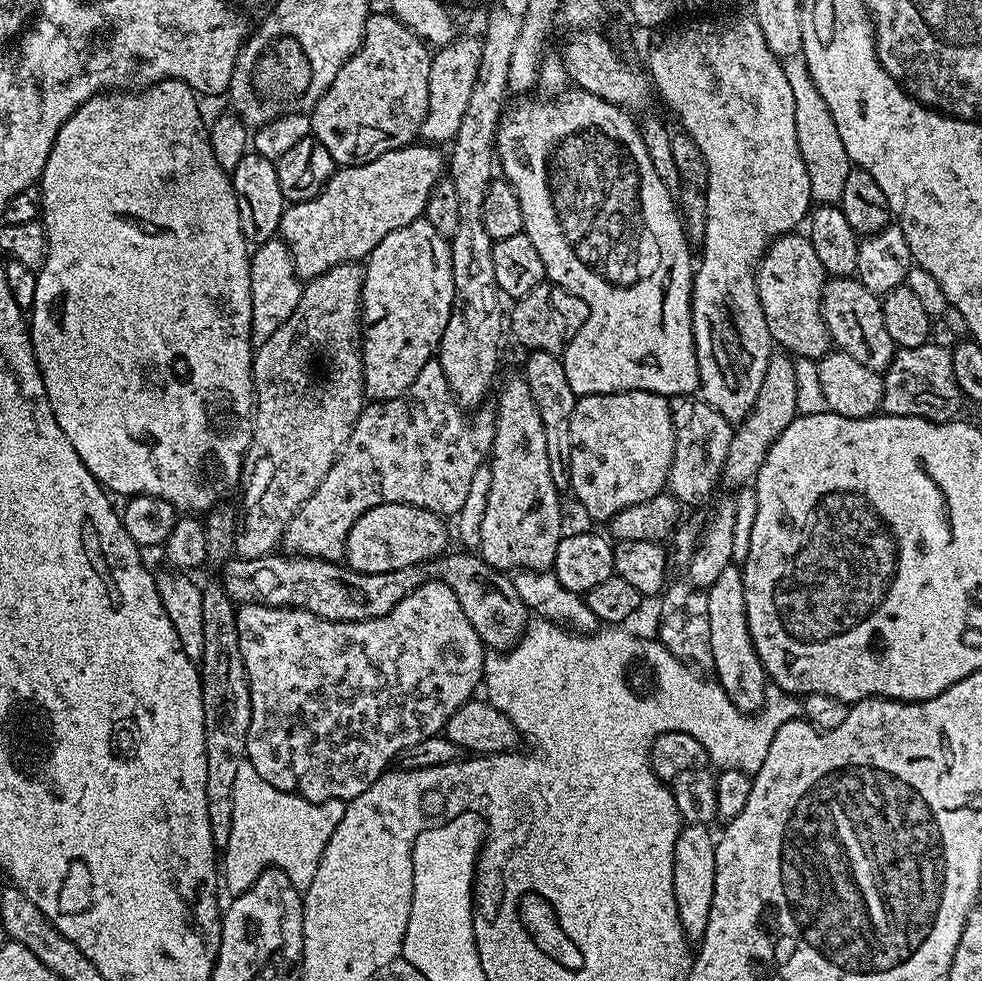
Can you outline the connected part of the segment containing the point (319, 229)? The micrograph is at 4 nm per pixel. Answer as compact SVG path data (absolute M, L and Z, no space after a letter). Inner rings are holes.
M413 142L404 148L390 150L367 164L337 167L324 189L314 198L289 203L280 219L278 236L290 250L294 258L294 270L301 281L313 280L339 264L363 261L374 250L374 246L386 238L386 234L394 234L394 230L402 230L402 226L410 226L410 222L421 219L430 198L430 190L434 190L446 168L445 153L440 151L439 147L431 143Z

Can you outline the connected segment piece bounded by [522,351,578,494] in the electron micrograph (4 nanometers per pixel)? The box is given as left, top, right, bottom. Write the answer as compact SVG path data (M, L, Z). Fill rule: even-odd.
M529 351L524 360L522 375L530 386L530 398L538 406L538 418L542 418L542 430L546 433L546 454L550 454L550 478L554 478L556 491L564 494L571 489L570 478L570 414L574 414L574 406L578 393L572 389L570 378L566 378L564 361L560 356L549 352Z

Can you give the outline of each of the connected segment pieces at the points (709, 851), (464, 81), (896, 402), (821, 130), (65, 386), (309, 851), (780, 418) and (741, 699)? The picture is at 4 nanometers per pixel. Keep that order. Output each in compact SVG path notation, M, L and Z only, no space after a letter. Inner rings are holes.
M684 824L674 846L674 900L678 906L682 930L692 942L699 942L706 934L706 922L714 902L716 840L708 831L702 824Z
M457 35L447 46L435 49L430 62L430 90L428 91L428 109L420 127L420 136L433 145L451 142L458 134L458 126L462 126L462 114L466 114L466 105L470 102L470 94L474 94L474 82L478 78L478 62L482 62L484 41L479 35Z
M929 342L913 348L897 348L895 356L884 369L884 393L881 409L889 416L917 416L927 420L950 420L961 415L962 397L954 382L952 349Z
M803 52L783 57L782 63L786 78L790 82L790 91L794 94L794 126L798 150L802 154L802 162L806 162L806 174L810 174L813 201L820 204L836 204L842 194L842 185L846 182L846 174L850 167L846 146L842 146L838 126L834 126L834 118L826 102L822 94L818 94L818 88L810 78Z
M157 80L149 83L145 92L136 93L136 90L112 90L107 94L92 96L84 104L79 105L74 114L58 130L58 134L52 141L50 154L44 159L44 169L38 177L38 191L40 194L40 211L48 253L44 259L44 265L36 273L36 285L34 286L34 302L30 309L30 335L32 349L36 355L36 362L40 365L40 373L46 386L46 394L50 406L54 410L54 418L58 426L62 426L62 434L70 438L70 446L82 458L86 470L94 474L101 486L109 493L117 497L131 498L133 496L161 496L166 502L170 502L177 510L184 514L204 514L217 503L216 488L212 484L200 484L200 472L217 472L228 484L239 485L244 470L244 455L252 441L252 418L254 415L254 397L252 394L252 357L254 345L252 342L252 303L250 302L250 245L242 234L242 222L238 222L238 198L232 189L232 178L229 173L218 166L214 158L214 150L208 141L208 132L205 131L206 120L200 117L200 104L196 101L197 93L189 86L187 80Z
M244 759L238 766L238 774L235 775L233 784L233 825L230 826L229 844L222 849L223 887L225 884L230 890L229 893L239 894L256 881L258 874L268 868L281 868L295 888L308 888L310 882L314 882L314 874L318 870L318 862L322 862L322 850L326 850L330 834L334 834L338 822L342 822L344 806L345 801L342 800L327 800L315 804L293 792L278 790L270 786L270 782L266 782L266 778L258 774L258 770L254 770L249 760Z
M783 350L773 351L764 366L762 382L755 385L752 397L752 408L744 415L743 420L735 425L730 451L724 463L723 483L729 484L732 490L739 490L749 482L755 481L758 470L773 441L797 418L798 392L796 386L796 360Z
M731 564L722 570L721 576L707 590L709 607L710 648L712 670L717 684L730 698L731 704L748 715L761 711L767 700L768 679L761 659L754 650L749 622L745 614L745 586L743 571Z

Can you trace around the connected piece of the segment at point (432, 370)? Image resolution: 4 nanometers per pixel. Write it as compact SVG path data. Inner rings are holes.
M439 359L428 360L418 373L418 378L414 378L412 385L398 398L365 403L334 466L330 466L318 490L314 490L314 494L306 498L299 514L286 526L282 534L283 547L285 545L289 548L289 553L298 556L336 562L343 557L344 544L354 522L358 522L358 518L362 518L362 514L366 514L366 510L374 506L413 504L441 514L460 512L462 506L466 506L466 498L470 495L470 481L474 479L474 470L478 470L489 459L492 451L496 417L491 411L484 411L477 411L476 421L467 424L464 421L465 413L452 397Z

